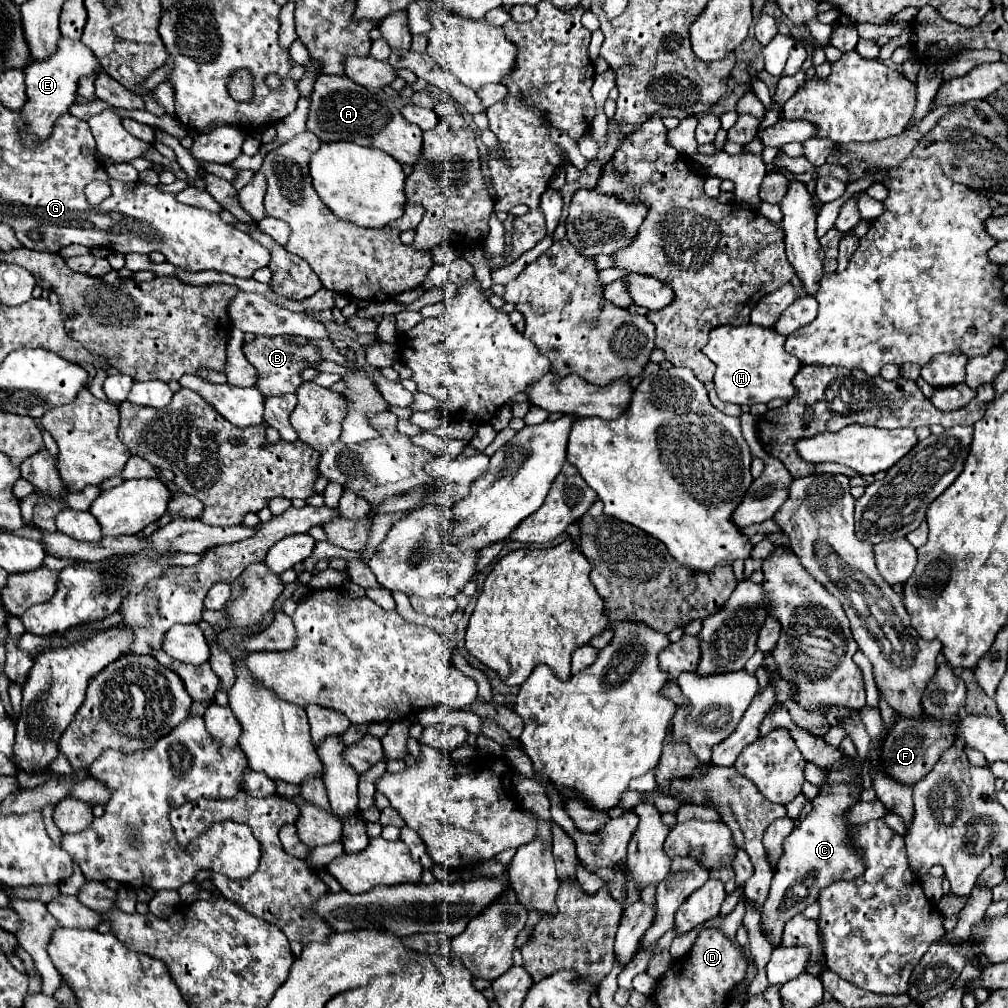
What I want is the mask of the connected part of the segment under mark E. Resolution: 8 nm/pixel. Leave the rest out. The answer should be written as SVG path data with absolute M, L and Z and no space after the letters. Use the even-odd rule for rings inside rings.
M61 37L59 45L55 49L55 53L51 53L45 59L37 59L35 63L31 63L23 73L25 73L25 85L27 85L27 103L23 105L21 113L23 113L23 121L27 125L25 131L25 145L37 145L43 137L49 137L51 127L55 123L55 119L67 109L71 103L75 103L77 97L77 81L83 75L93 75L101 69L99 59L95 57L95 53L85 47L81 41L69 39L69 37Z

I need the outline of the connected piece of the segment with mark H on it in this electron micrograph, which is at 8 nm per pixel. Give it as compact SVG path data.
M723 325L709 333L709 341L703 347L703 353L715 363L715 391L717 397L725 403L735 405L755 405L769 403L771 399L791 399L797 395L791 379L801 369L801 361L795 361L783 349L783 335L775 329L759 325L731 327Z

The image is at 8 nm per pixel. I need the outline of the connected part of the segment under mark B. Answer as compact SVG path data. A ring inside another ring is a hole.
M283 335L283 337L261 337L259 345L251 347L249 343L243 347L247 361L257 369L257 389L265 397L281 397L287 393L295 393L297 387L303 383L301 373L317 363L323 361L319 347L305 343L297 345L293 337Z

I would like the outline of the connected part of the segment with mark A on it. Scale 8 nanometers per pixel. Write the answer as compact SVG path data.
M319 75L311 95L307 129L321 141L351 141L363 147L379 147L399 163L415 165L421 153L423 131L409 123L383 89L367 89L341 75Z

